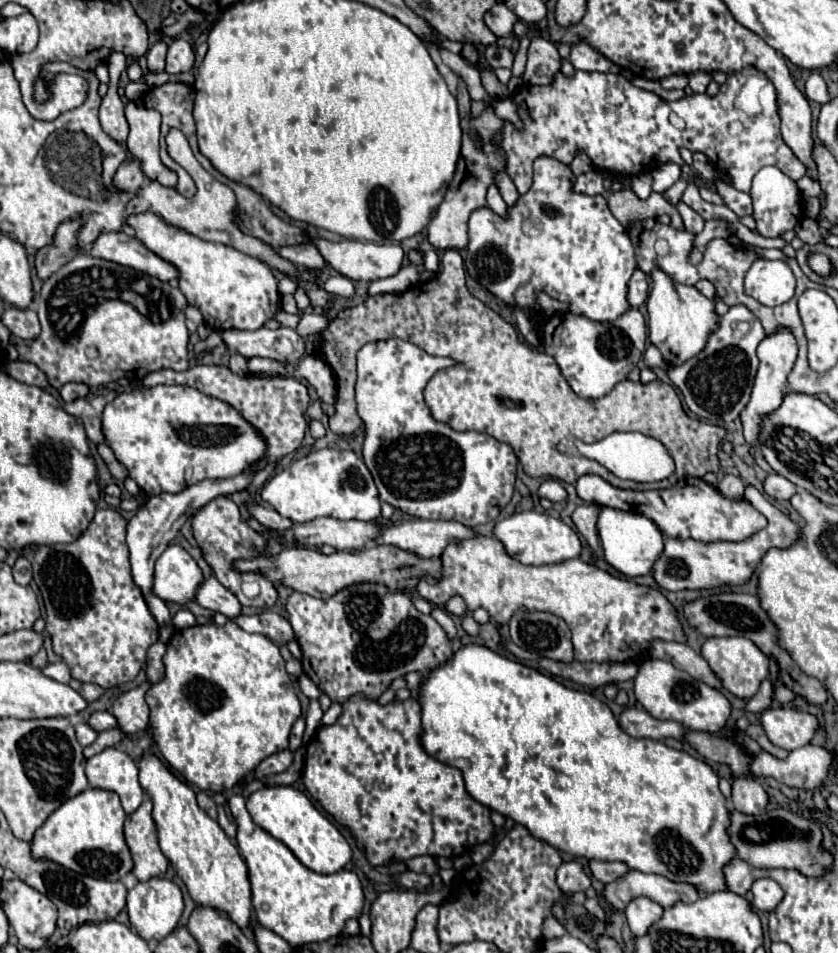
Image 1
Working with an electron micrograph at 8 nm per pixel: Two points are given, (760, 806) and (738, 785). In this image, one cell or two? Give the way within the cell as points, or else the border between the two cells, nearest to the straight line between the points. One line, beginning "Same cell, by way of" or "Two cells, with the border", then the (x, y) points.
Same cell, by way of (759, 798)

